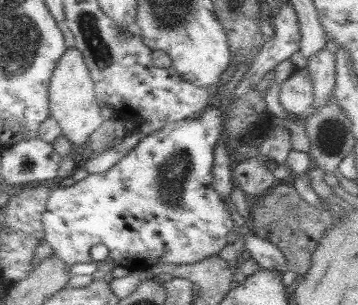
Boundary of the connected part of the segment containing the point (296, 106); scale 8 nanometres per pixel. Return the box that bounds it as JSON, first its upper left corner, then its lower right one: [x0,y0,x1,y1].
[279,68,315,118]

